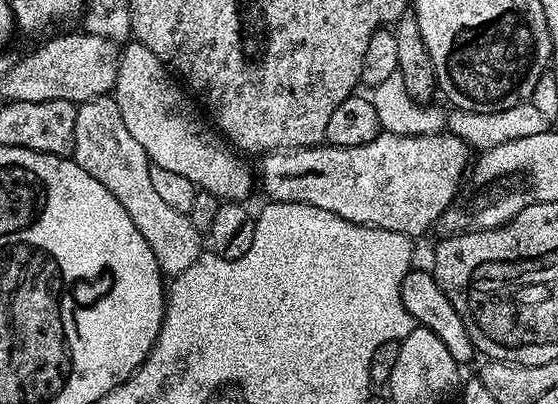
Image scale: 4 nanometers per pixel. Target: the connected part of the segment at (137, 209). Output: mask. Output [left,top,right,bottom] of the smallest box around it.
[73,95,201,278]

